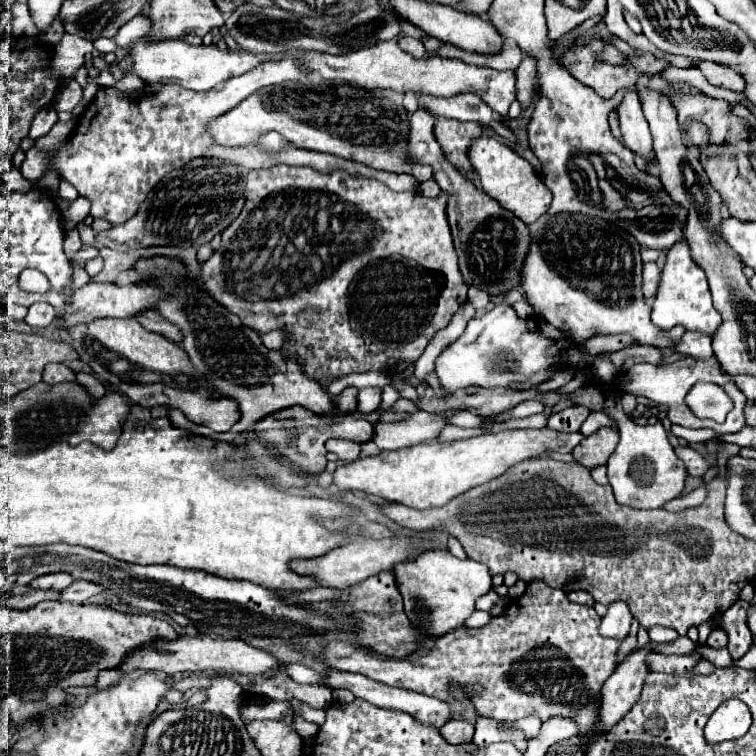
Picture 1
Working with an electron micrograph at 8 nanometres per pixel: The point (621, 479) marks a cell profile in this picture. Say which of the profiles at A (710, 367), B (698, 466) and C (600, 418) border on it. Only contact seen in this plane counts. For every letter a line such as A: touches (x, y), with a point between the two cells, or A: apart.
A: touches (612, 393)
B: touches (673, 447)
C: touches (611, 416)

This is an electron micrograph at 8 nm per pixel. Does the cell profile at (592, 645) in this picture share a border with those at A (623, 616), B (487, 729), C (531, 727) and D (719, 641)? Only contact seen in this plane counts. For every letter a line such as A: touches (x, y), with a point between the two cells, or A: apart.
A: touches (605, 635)
B: touches (491, 716)
C: touches (525, 717)
D: apart

